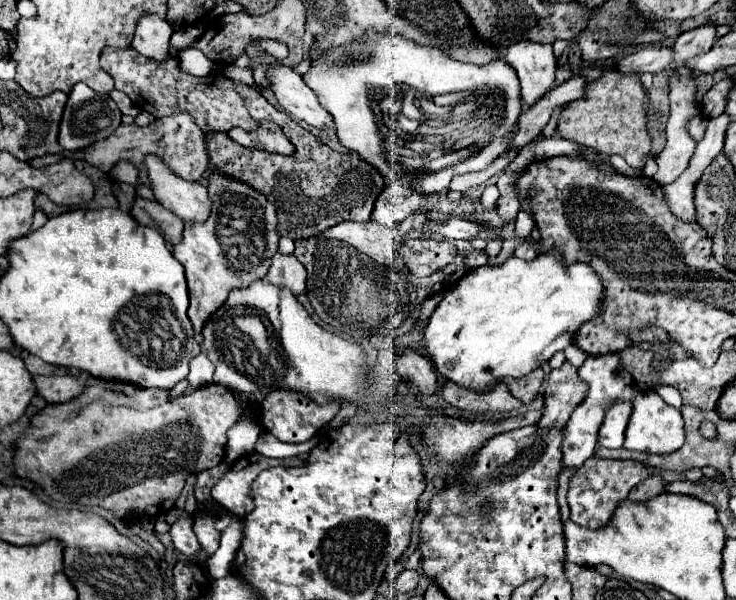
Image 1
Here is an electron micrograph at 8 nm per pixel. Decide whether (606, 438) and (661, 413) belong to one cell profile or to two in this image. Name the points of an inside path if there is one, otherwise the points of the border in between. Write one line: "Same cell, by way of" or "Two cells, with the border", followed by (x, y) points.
Two cells, with the border (623, 447), (625, 441), (625, 430), (627, 429), (629, 418), (632, 414), (631, 401)

